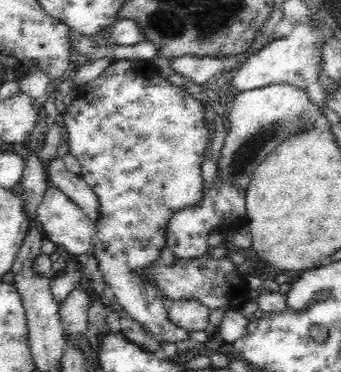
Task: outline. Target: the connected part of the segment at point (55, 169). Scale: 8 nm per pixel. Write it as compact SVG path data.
M56 156L45 162L47 178L50 186L60 189L62 194L68 196L86 216L96 222L100 218L100 204L94 191L81 179L66 168L63 159Z

